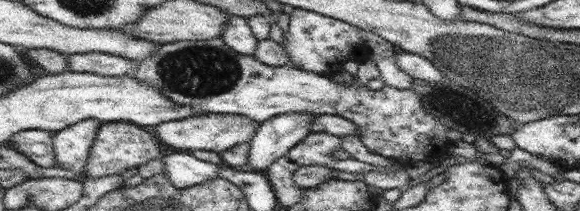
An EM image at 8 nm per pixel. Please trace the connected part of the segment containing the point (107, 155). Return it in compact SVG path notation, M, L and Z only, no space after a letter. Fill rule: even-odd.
M102 123L98 127L96 139L94 139L92 149L90 149L86 173L88 173L90 179L120 175L126 169L144 165L144 163L160 157L160 147L158 145L160 143L154 141L150 131L144 129L144 127L138 127L138 125L132 125L132 123Z

